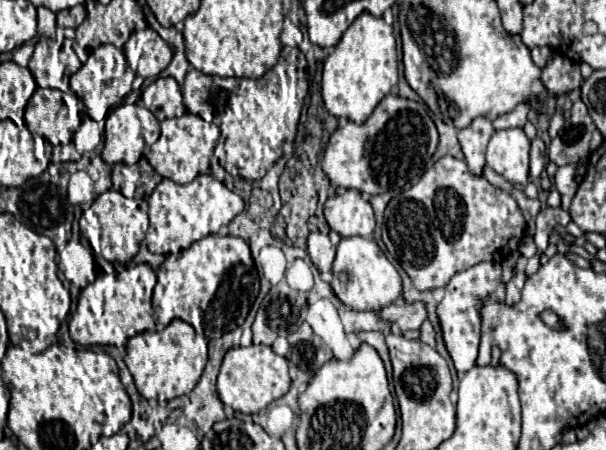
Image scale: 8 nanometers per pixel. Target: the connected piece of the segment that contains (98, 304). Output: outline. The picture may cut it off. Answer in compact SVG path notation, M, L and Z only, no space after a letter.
M96 257L96 279L84 287L78 299L78 309L70 319L70 337L74 343L84 347L90 345L116 345L124 347L126 341L142 331L156 331L152 317L152 289L156 275L150 265L128 265L111 263Z

